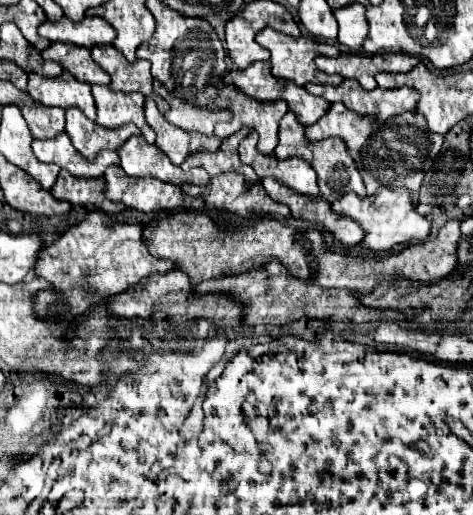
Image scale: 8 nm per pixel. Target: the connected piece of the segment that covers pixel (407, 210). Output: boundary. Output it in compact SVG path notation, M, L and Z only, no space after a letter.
M382 188L380 194L374 196L366 196L360 198L356 194L346 194L346 198L340 198L336 202L332 202L332 210L338 216L346 216L352 218L354 222L358 222L364 230L364 238L358 244L360 248L374 252L374 254L386 254L390 252L396 244L408 244L414 240L424 240L430 232L430 222L414 212L412 200L410 200L410 192L408 190L392 190L392 188Z

